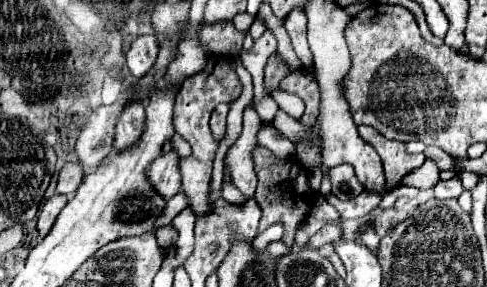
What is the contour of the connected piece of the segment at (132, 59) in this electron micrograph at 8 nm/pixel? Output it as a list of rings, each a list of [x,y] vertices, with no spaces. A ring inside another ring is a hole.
[[[141,35],[137,37],[129,51],[127,51],[127,67],[131,71],[131,75],[135,79],[141,79],[143,75],[147,75],[155,61],[157,61],[157,55],[159,55],[159,43],[157,43],[157,37],[155,35]]]

